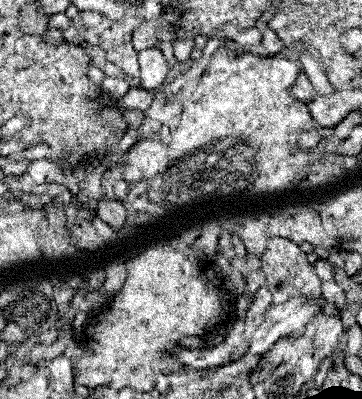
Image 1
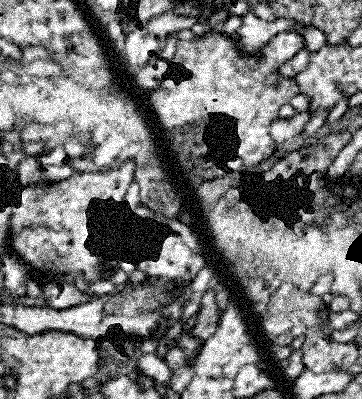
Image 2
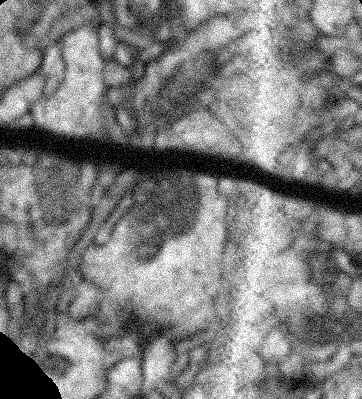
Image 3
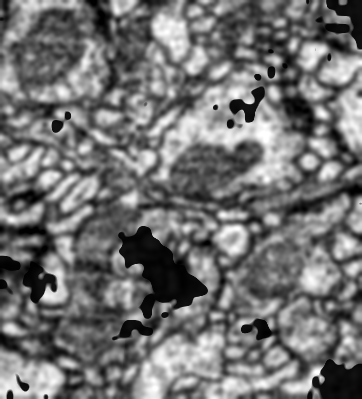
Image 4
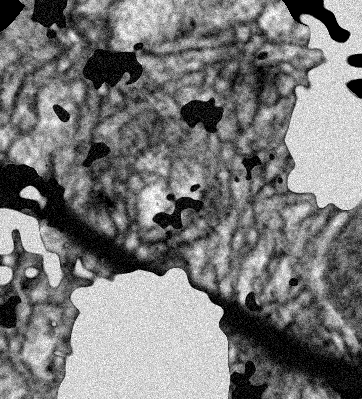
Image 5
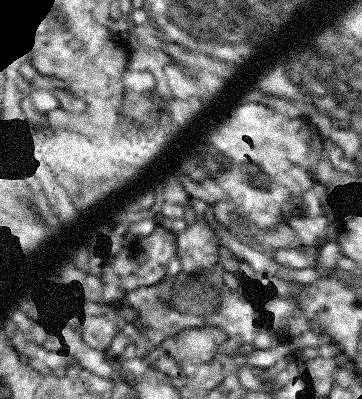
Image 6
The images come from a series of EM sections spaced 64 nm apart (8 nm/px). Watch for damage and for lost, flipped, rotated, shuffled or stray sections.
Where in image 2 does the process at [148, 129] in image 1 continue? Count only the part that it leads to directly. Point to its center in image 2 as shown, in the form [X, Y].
[149, 81]

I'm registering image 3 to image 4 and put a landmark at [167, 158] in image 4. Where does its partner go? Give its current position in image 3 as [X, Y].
[211, 198]

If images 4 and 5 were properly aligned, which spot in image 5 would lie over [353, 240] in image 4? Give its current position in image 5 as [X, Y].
[36, 297]

